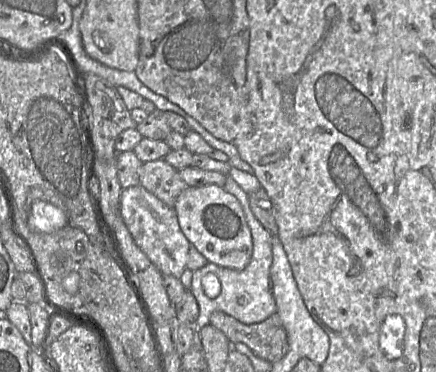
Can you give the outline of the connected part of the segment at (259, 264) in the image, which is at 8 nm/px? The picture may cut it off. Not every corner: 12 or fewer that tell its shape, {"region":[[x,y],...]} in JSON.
{"region":[[227,175],[253,252],[243,270],[208,263],[193,272],[194,331],[222,311],[241,323],[277,313],[271,234]]}

